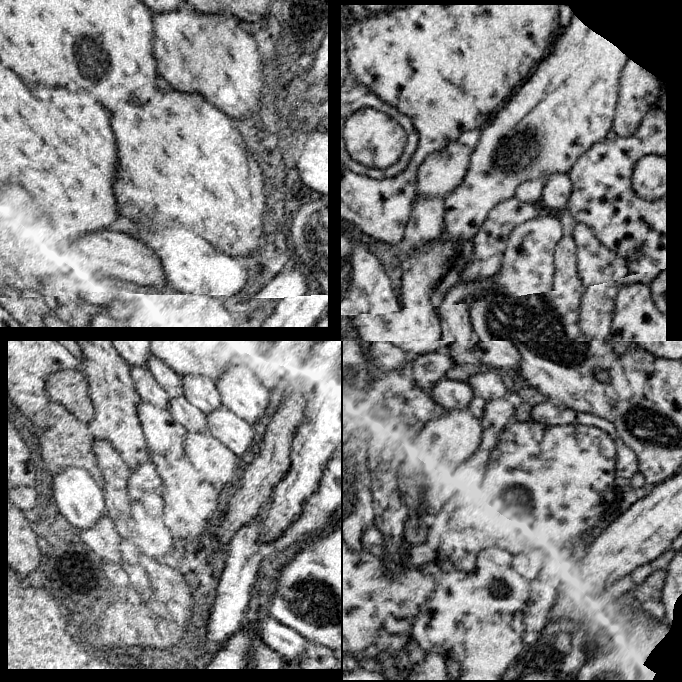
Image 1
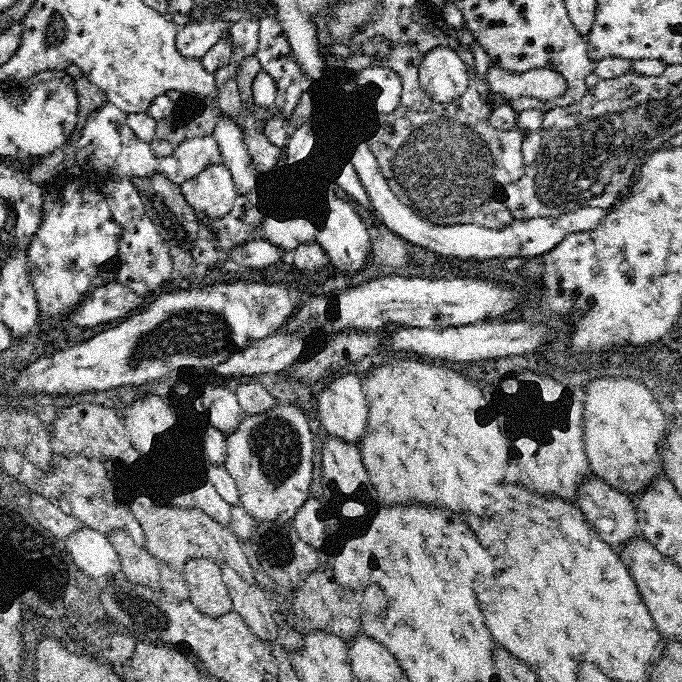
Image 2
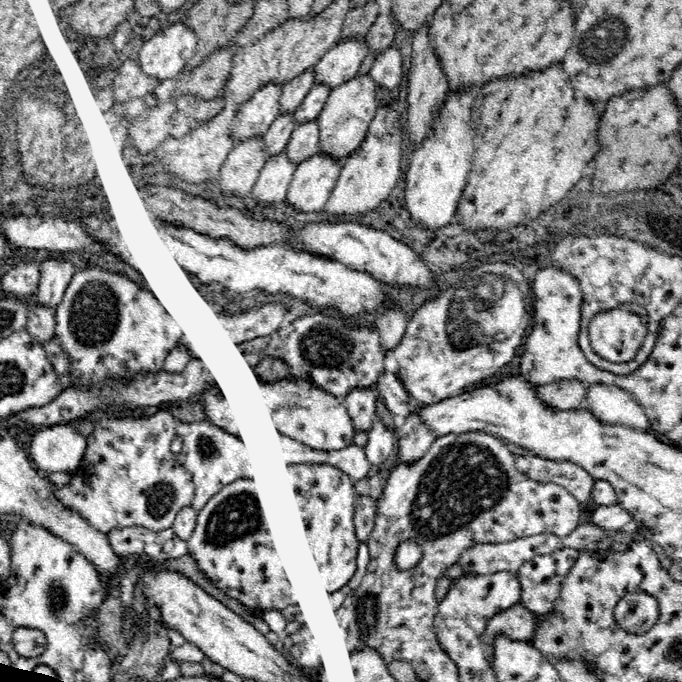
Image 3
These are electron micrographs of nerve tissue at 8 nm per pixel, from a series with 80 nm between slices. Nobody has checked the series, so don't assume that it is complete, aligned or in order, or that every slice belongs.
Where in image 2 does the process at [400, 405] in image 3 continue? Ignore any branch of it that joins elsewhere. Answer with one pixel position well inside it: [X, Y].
[259, 254]

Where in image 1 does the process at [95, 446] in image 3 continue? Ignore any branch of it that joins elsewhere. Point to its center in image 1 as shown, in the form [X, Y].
[475, 617]

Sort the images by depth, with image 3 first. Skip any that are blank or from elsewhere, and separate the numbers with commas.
3, 1, 2

